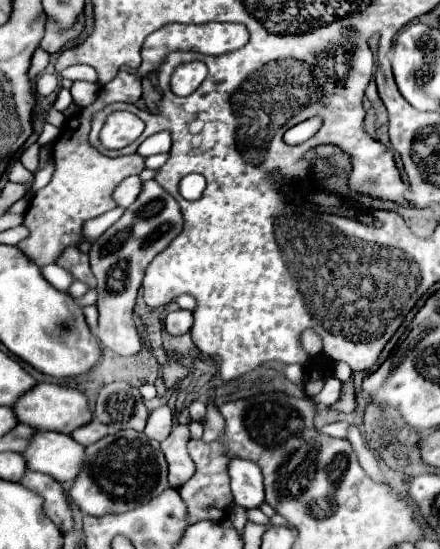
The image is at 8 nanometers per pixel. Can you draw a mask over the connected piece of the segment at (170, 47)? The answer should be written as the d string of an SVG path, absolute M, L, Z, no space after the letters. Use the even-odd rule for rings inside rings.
M205 23L205 25L165 25L159 31L151 33L143 45L143 75L157 69L157 65L165 59L171 51L201 51L207 55L223 55L227 51L241 49L249 41L249 31L245 25L239 23ZM197 47L197 49L193 49Z

